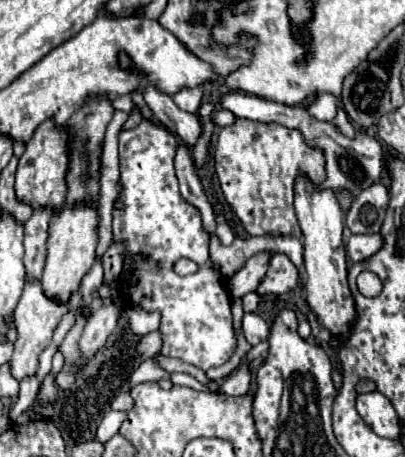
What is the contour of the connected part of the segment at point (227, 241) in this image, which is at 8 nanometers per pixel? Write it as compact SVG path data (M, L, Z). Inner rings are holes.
M218 214L218 218L216 218L216 224L218 224L216 232L218 232L218 236L220 236L220 242L222 242L224 246L230 246L230 244L234 242L234 232L228 228L226 220L224 220L220 214Z

